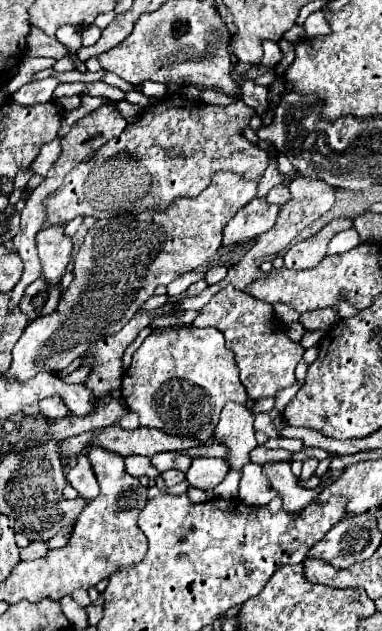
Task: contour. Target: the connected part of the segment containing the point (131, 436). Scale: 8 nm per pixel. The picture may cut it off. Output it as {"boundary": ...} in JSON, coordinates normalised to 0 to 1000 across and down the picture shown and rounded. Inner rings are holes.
{"boundary":[[[283,675],[257,681],[236,707],[267,707],[314,723],[346,723],[346,719],[403,723],[414,716],[461,716],[461,713],[492,713],[508,707],[534,707],[534,700],[508,694],[445,691],[408,678],[325,681],[314,675]]]}

